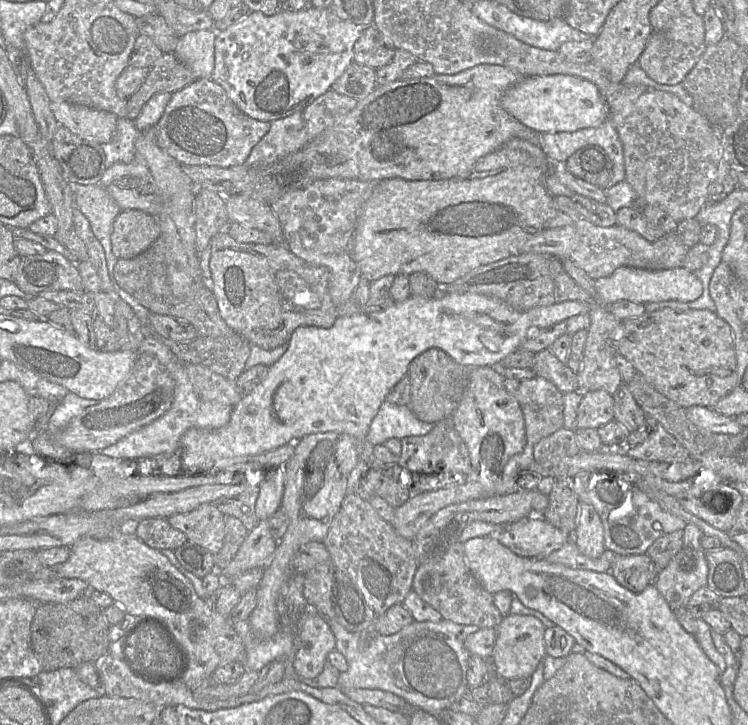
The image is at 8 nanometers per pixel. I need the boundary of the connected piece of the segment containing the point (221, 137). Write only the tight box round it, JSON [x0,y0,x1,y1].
[154,79,270,168]

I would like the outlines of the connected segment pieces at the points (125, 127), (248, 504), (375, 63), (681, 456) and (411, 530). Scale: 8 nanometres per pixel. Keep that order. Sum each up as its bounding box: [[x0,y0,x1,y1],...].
[[100,118,140,168],[212,487,259,532],[353,25,395,70],[628,424,690,463],[390,481,487,540]]

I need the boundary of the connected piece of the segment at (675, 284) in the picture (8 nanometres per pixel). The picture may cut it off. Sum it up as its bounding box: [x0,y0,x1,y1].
[594,267,703,307]

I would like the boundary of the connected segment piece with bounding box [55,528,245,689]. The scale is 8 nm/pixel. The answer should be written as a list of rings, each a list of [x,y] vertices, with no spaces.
[[[117,528],[102,537],[81,538],[69,548],[68,560],[58,565],[55,572],[65,579],[83,580],[91,590],[108,594],[114,603],[120,605],[128,614],[162,624],[184,654],[185,668],[178,682],[184,682],[190,689],[195,688],[213,675],[218,667],[232,661],[244,661],[245,647],[230,618],[213,610],[209,602],[197,595],[191,582],[174,568],[165,556],[144,544],[135,535],[125,535]]]

